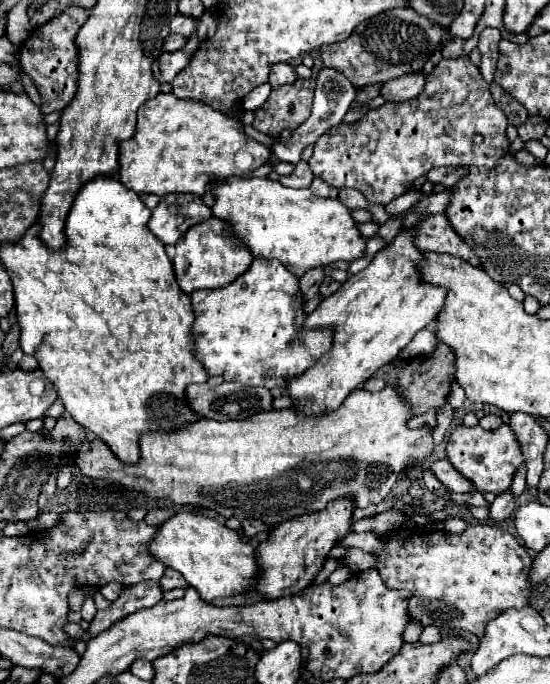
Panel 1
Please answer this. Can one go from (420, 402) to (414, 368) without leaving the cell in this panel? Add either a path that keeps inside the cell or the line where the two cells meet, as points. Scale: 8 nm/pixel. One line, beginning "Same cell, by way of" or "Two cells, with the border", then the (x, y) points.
Same cell, by way of (419, 385)

